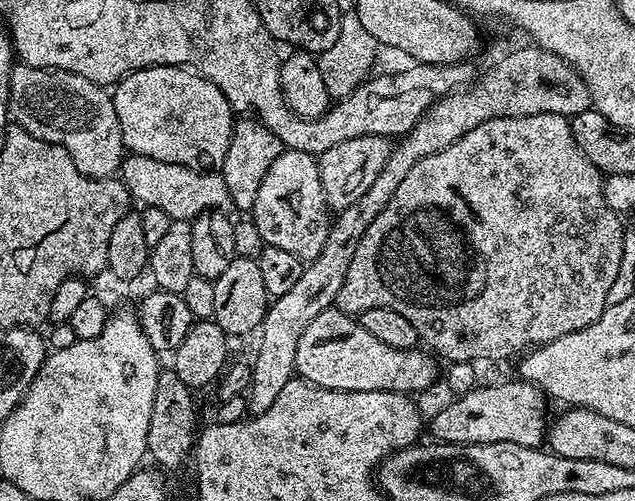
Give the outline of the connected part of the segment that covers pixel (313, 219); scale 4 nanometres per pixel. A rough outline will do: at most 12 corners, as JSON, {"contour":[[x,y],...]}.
{"contour":[[286,149],[251,210],[266,245],[308,263],[331,222],[318,160]]}

